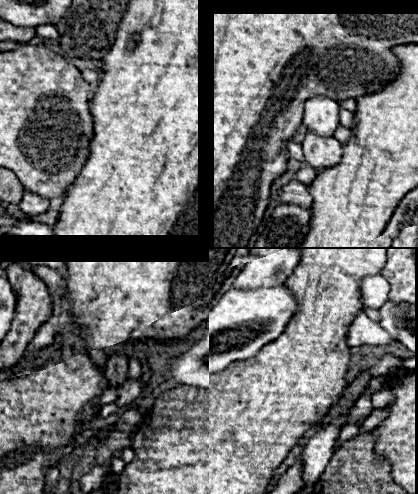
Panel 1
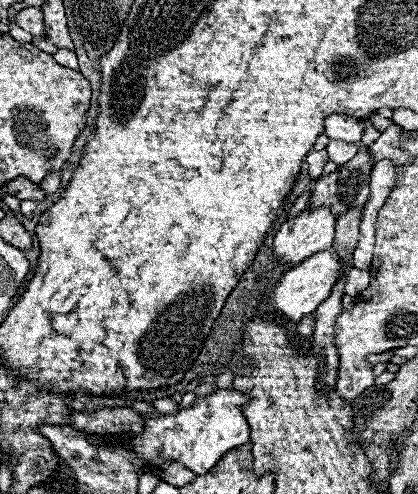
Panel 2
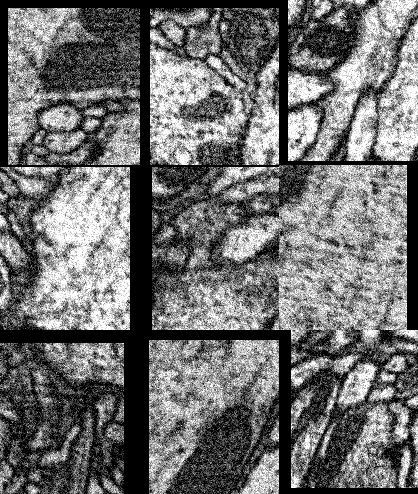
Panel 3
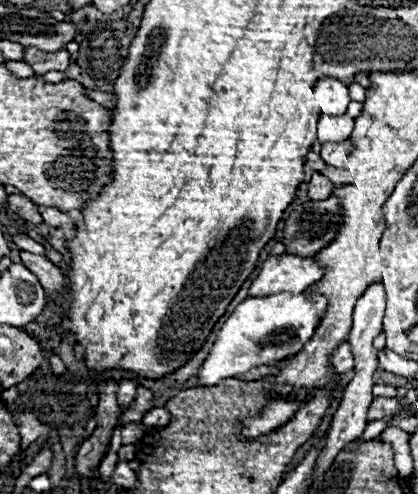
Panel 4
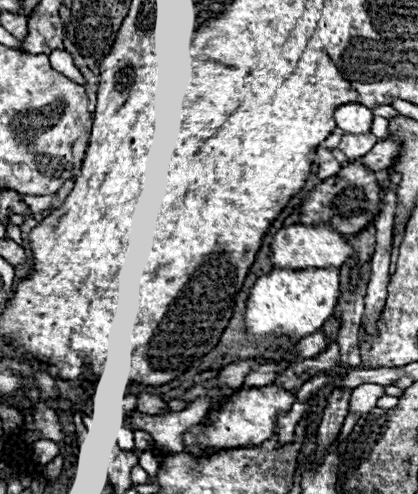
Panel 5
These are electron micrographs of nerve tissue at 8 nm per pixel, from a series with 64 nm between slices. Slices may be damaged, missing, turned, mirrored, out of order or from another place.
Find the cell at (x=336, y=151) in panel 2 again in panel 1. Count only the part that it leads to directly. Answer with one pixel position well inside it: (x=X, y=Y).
(x=319, y=152)

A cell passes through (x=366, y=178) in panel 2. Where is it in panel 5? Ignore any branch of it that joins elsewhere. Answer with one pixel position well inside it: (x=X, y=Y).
(x=345, y=203)

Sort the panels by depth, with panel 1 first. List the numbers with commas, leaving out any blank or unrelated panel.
1, 4, 3, 5, 2

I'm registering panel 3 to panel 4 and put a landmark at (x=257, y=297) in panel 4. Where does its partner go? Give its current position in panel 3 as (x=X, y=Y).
(x=267, y=453)

